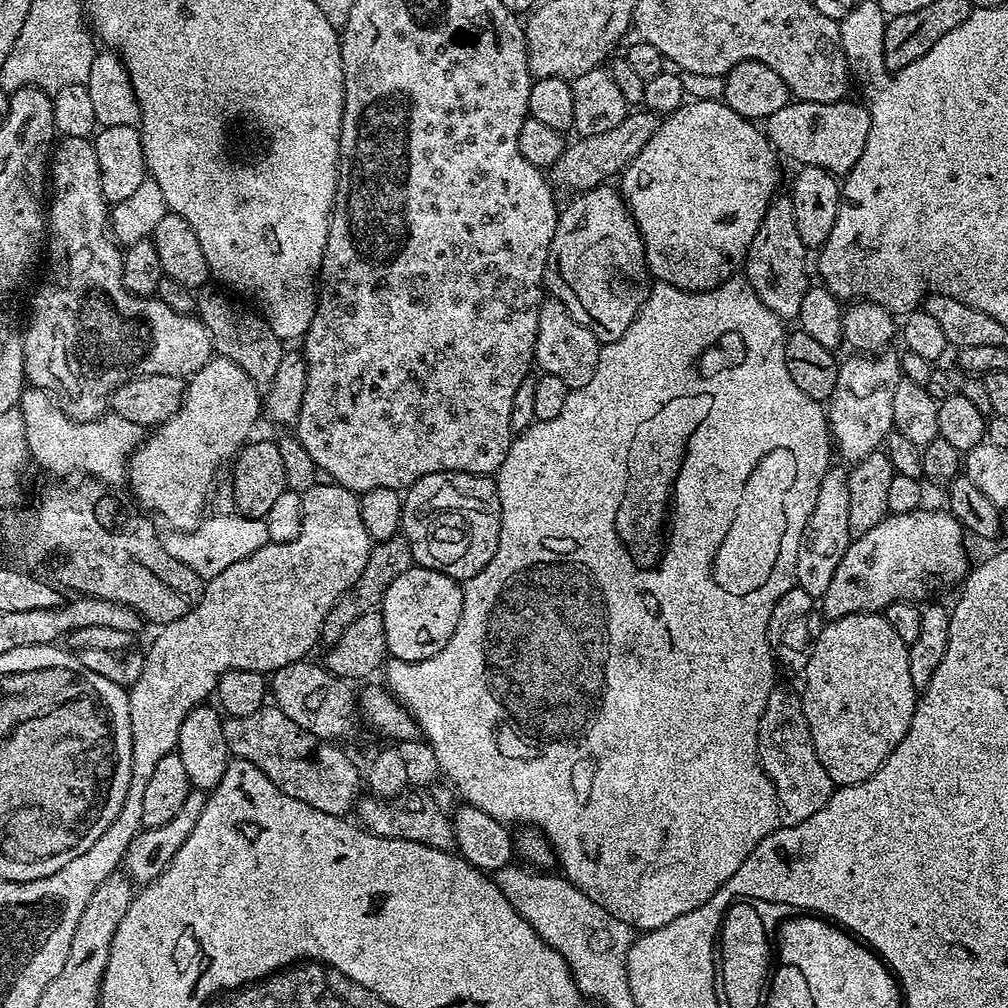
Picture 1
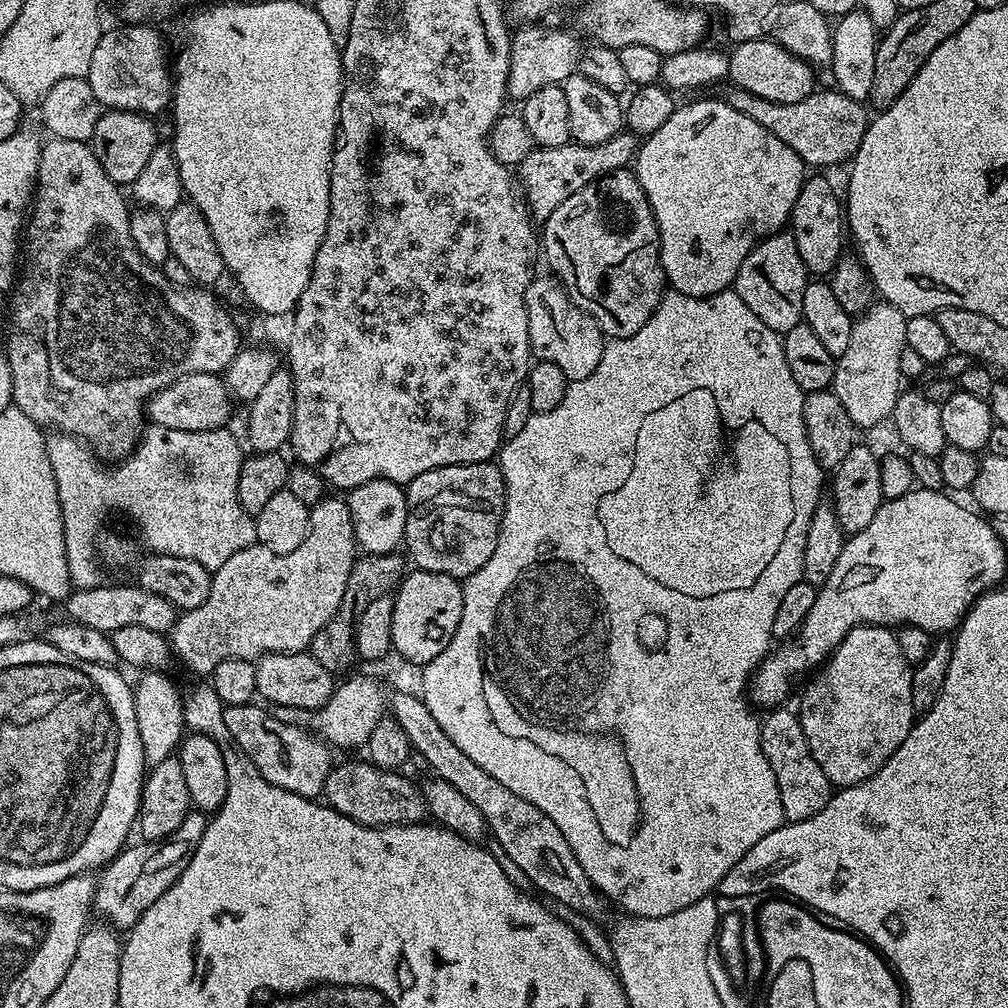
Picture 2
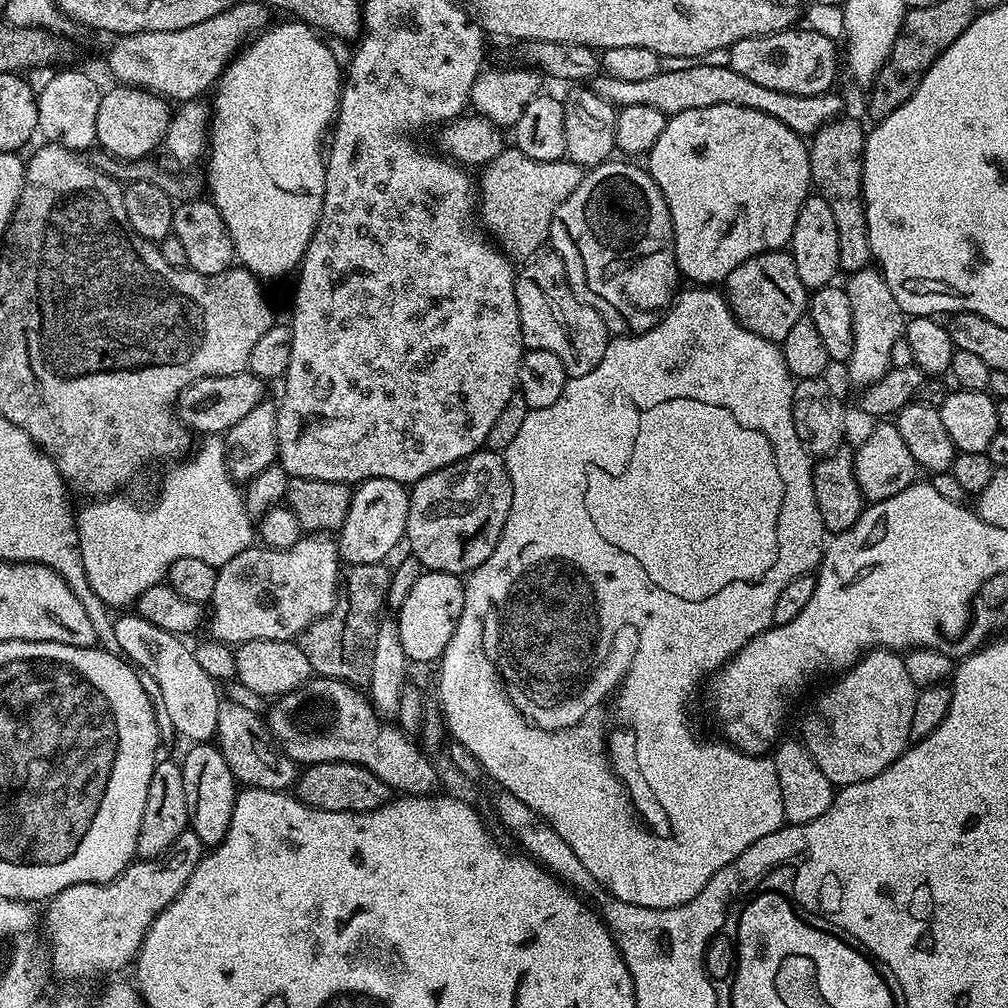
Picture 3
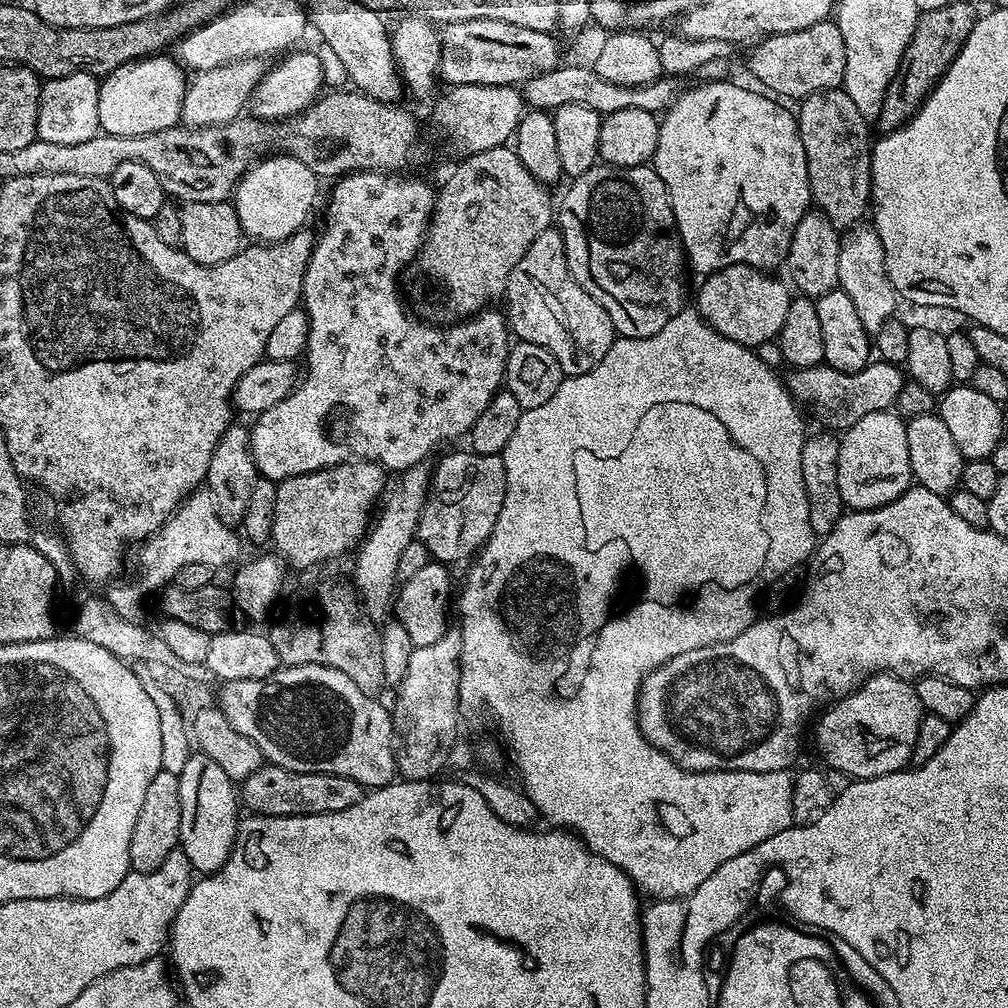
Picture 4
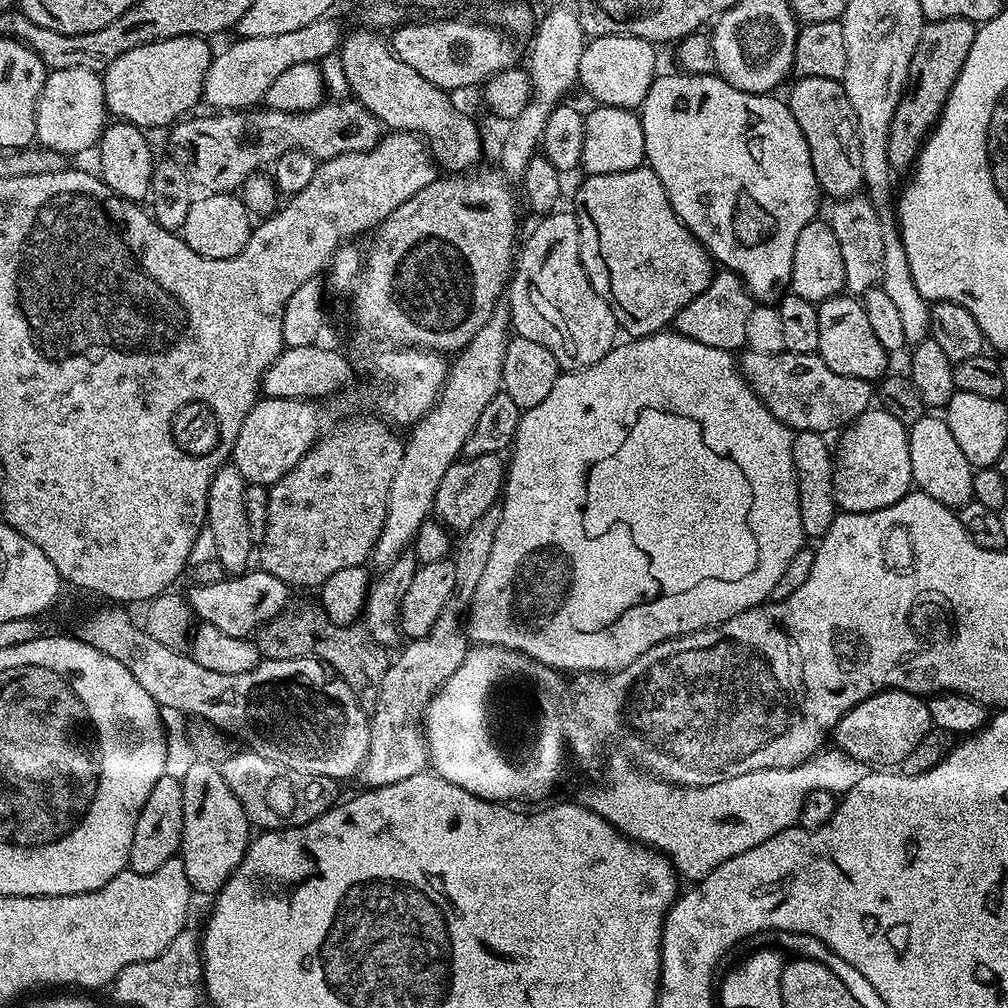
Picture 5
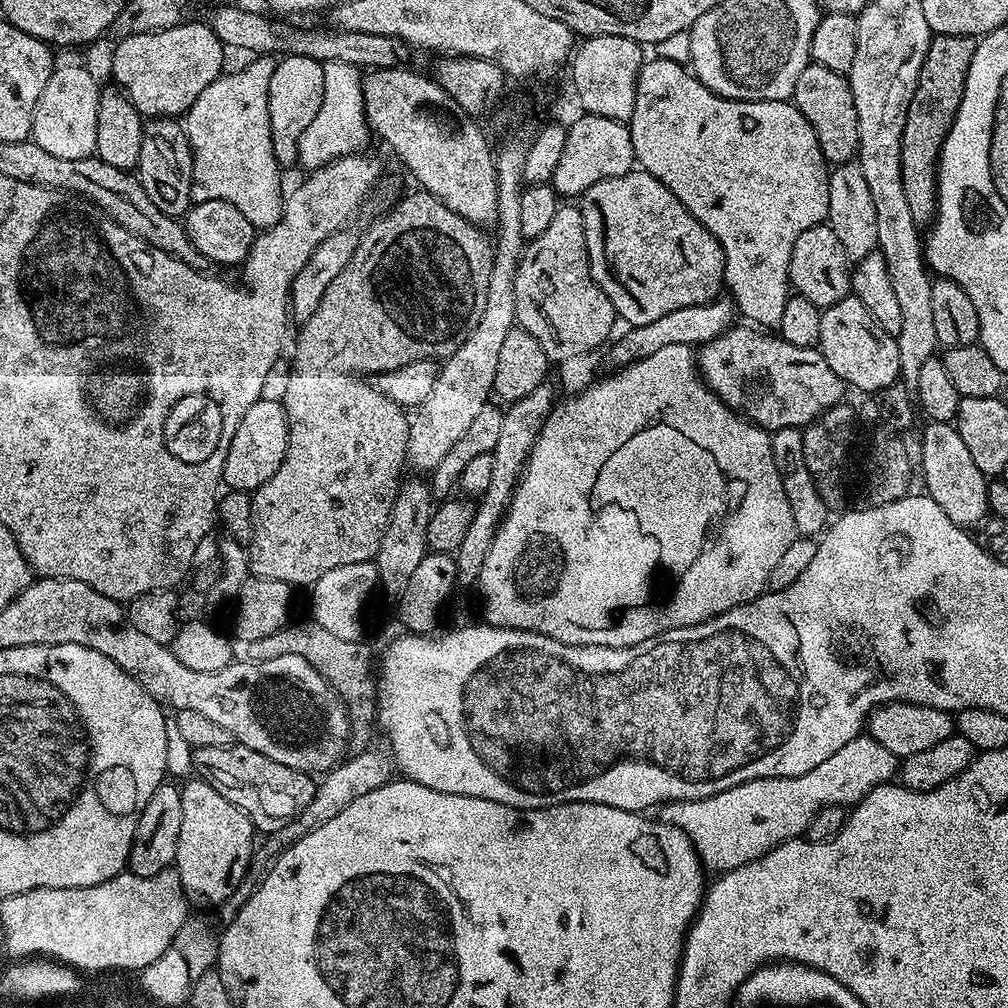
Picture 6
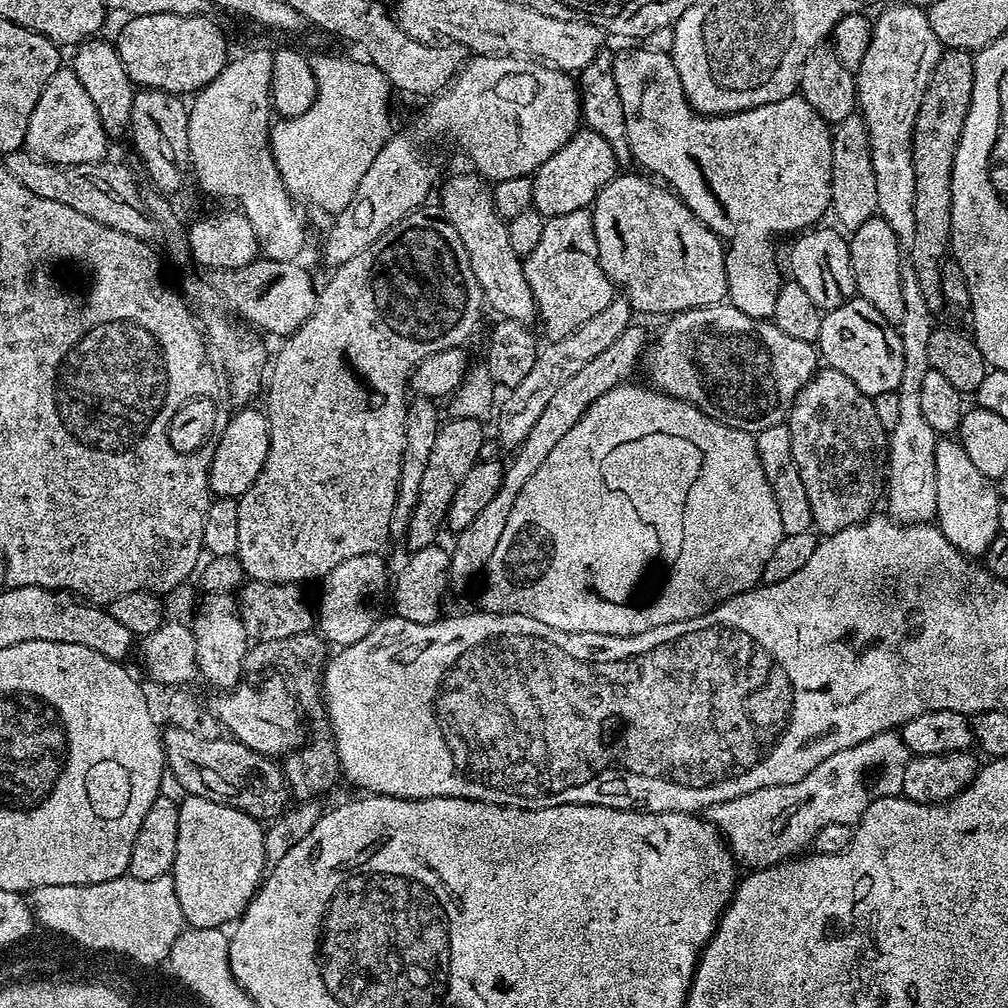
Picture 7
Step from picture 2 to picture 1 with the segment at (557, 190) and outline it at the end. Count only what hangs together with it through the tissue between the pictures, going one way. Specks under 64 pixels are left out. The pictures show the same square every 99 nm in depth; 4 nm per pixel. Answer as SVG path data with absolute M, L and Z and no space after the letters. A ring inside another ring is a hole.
M632 110L618 126L613 126L610 130L605 130L602 134L590 134L580 136L576 141L569 143L565 147L564 153L558 158L558 162L550 169L550 176L557 185L565 184L568 188L573 188L573 193L579 194L598 187L599 184L611 181L611 176L619 177L642 154L642 146L654 138L658 130L661 117L655 112L647 110Z

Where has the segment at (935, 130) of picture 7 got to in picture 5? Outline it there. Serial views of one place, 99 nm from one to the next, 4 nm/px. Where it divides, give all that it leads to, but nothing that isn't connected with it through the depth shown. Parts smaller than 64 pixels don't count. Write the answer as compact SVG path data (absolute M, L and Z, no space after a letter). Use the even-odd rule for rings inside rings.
M946 18L925 23L914 50L914 58L910 58L908 85L898 102L898 110L894 110L894 122L890 122L888 157L893 173L907 173L915 165L924 141L944 113L950 90L954 90L958 74L962 74L962 66L966 66L970 46L974 46L977 27L977 21L966 18Z

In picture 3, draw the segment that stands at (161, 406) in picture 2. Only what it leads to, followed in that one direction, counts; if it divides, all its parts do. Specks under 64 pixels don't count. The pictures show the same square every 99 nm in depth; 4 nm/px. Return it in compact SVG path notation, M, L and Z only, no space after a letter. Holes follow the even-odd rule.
M247 370L229 376L207 376L182 390L176 399L176 419L185 428L199 434L226 434L234 422L239 422L266 398L265 381Z

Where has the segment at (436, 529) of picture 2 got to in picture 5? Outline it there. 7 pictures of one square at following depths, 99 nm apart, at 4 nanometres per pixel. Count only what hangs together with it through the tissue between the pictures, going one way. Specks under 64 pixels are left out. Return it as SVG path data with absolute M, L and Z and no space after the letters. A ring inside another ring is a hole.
M490 454L457 459L450 470L446 470L442 486L438 486L435 519L453 533L463 534L470 526L474 526L474 522L478 522L478 518L482 518L482 514L497 507L506 479L506 464L500 459L499 455Z

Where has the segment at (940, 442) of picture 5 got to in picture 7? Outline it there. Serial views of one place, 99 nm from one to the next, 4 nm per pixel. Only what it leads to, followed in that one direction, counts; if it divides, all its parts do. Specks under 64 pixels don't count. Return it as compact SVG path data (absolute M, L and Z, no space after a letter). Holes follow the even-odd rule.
M956 438L937 439L934 474L938 494L935 523L940 532L965 556L983 557L990 542L994 542L994 538L1001 535L998 526L998 506L1001 498L996 492L995 483L974 467L974 462L970 462L966 450L962 450L959 439Z

